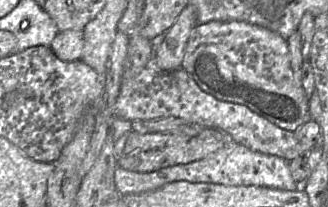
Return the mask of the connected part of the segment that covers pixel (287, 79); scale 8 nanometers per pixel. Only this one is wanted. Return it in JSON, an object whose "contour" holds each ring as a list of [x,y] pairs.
{"contour":[[[211,21],[197,24],[188,38],[181,68],[204,92],[220,101],[244,105],[284,130],[294,132],[312,119],[309,97],[305,94],[301,80],[295,79],[290,65],[287,40],[263,27],[240,21]]]}

